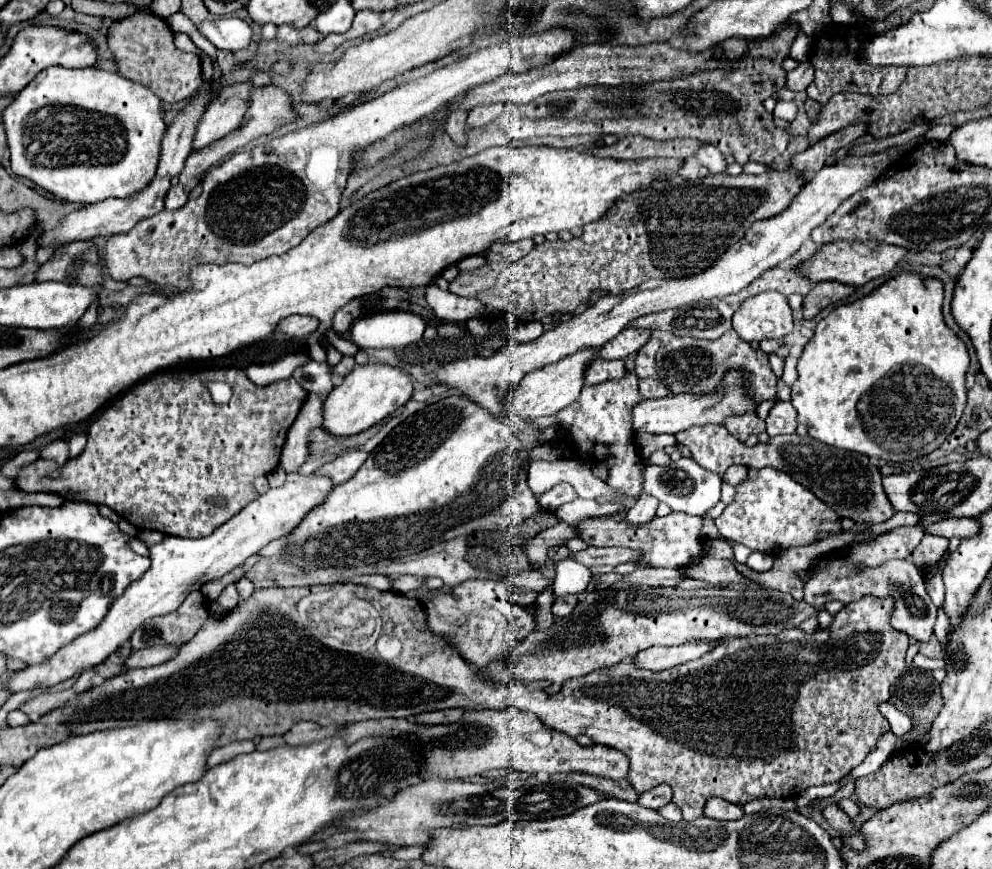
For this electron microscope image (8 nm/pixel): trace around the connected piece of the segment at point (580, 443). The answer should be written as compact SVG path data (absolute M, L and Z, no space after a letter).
M629 369L621 379L609 379L581 389L581 395L557 413L557 431L563 441L571 443L589 461L601 461L609 469L607 485L621 497L639 497L643 493L643 457L635 447L631 411L643 401L637 387L637 373Z

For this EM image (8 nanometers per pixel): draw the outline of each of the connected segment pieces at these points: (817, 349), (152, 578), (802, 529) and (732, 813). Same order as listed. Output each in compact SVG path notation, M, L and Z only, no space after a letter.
M901 273L893 279L889 279L887 283L883 283L879 289L875 289L871 295L857 299L855 303L849 305L839 305L833 313L829 313L825 319L821 319L817 323L815 335L813 339L807 343L799 363L797 363L797 381L791 387L791 403L797 409L797 421L803 423L807 429L807 433L817 439L823 441L831 447L839 447L839 449L847 449L847 451L855 451L867 457L877 457L887 461L889 465L905 465L911 463L919 457L929 455L931 451L935 451L939 445L945 443L945 439L953 433L953 429L957 427L963 407L965 407L965 399L967 399L967 389L965 389L965 373L969 367L969 353L965 343L945 325L943 321L943 313L941 313L941 303L943 303L943 283L939 279L923 279L915 273Z
M289 473L287 483L283 487L269 489L265 495L249 503L243 511L239 511L227 523L217 527L209 537L203 537L203 539L181 539L181 537L169 537L169 535L163 537L161 543L149 547L151 567L147 575L141 581L135 581L131 587L127 587L127 591L111 605L109 615L97 629L89 631L87 635L81 635L79 639L75 639L75 643L69 643L67 647L63 647L47 663L29 665L23 671L9 673L7 685L11 687L13 693L23 689L35 689L35 687L51 687L73 677L75 673L93 669L95 665L103 663L123 641L127 641L133 635L137 627L145 623L145 619L151 619L157 615L169 615L185 601L185 597L191 591L201 589L203 583L223 577L237 565L245 563L247 557L255 555L269 541L289 535L291 527L295 527L313 507L317 507L331 489L333 489L333 483L327 483L327 479Z
M771 467L749 469L747 479L735 487L737 495L731 505L715 519L715 525L723 537L733 539L735 543L747 545L751 551L777 551L787 547L811 545L817 541L821 531L841 533L839 515L823 503L819 497L811 495L801 483L791 479L783 471L775 471Z
M711 797L705 805L705 815L717 821L737 821L743 817L743 809L735 807L733 803L727 803L725 799Z

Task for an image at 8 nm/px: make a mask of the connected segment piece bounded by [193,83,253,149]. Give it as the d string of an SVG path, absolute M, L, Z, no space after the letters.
M253 83L229 85L211 101L211 105L203 113L203 119L197 125L193 149L207 147L209 143L221 139L223 135L239 127L245 111L249 109L251 89Z

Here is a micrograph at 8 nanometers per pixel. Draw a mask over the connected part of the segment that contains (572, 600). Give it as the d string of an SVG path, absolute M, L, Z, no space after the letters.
M563 595L563 597L557 597L557 599L553 601L553 615L559 615L559 617L569 615L571 609L575 607L575 603L577 603L577 595Z

